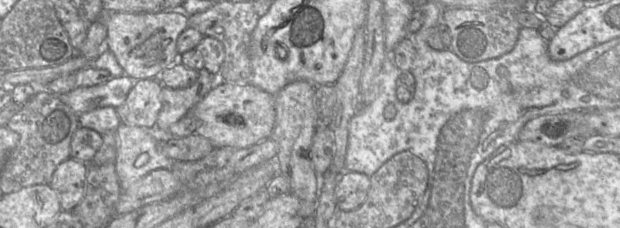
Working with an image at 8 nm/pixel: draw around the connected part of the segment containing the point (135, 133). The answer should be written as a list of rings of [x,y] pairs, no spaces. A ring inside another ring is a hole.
[[[121,123],[116,134],[115,170],[122,190],[152,171],[172,167],[174,161],[159,149],[159,134],[156,131]],[[144,153],[149,155],[149,161],[141,167],[135,167],[136,159]]]

